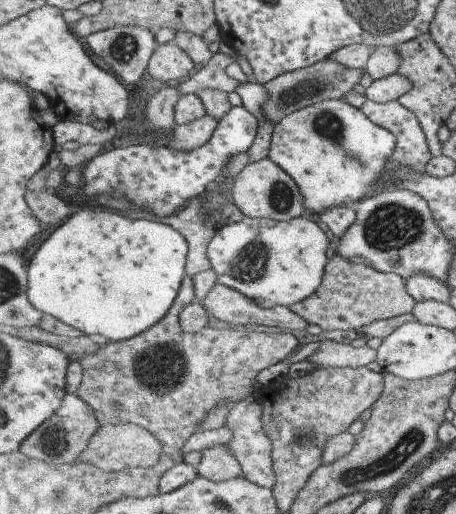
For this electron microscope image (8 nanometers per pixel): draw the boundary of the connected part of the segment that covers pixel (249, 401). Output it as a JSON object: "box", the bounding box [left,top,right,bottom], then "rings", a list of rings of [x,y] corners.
{"box":[225,393,277,488],"rings":[[[254,393],[237,401],[225,427],[232,430],[232,439],[226,444],[238,458],[243,475],[255,484],[270,488],[277,481],[273,469],[273,441],[266,433],[263,422],[263,407]]]}

